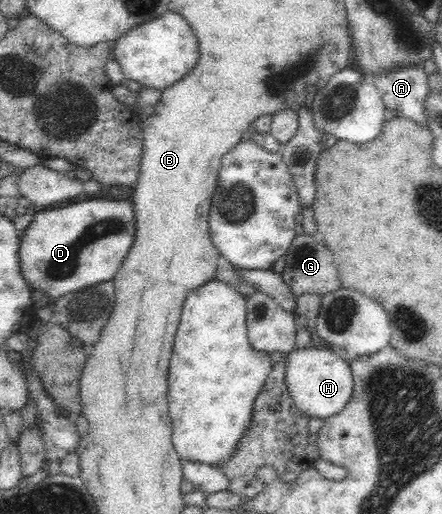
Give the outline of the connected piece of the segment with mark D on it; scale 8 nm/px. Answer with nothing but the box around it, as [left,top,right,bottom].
[17,199,136,302]

